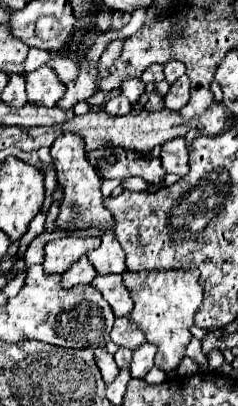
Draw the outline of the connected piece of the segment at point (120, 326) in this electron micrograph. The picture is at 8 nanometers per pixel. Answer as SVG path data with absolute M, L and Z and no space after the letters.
M128 316L124 318L116 318L114 328L112 328L112 342L116 342L118 346L136 350L138 346L142 346L146 342L142 330L138 330L138 326L134 326L134 322L130 322Z

